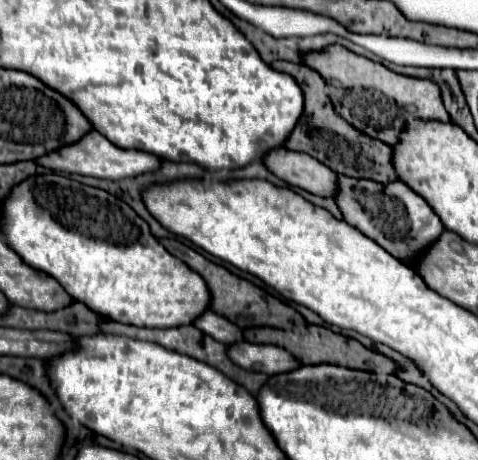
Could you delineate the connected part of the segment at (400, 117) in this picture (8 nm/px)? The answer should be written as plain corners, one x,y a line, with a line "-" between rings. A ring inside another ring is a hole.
330,44
320,52
304,54
302,64
316,70
332,86
330,88
332,106
348,124
354,124
356,130
388,146
394,146
400,140
400,132
410,120
426,118
450,122
450,116
442,108
438,86
434,82
396,74
386,66
372,62
364,56
358,56
340,44

